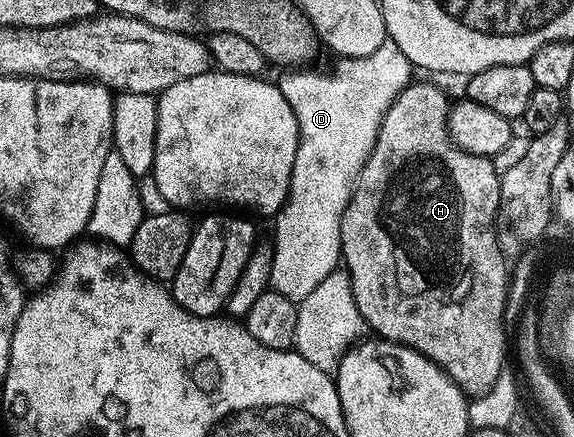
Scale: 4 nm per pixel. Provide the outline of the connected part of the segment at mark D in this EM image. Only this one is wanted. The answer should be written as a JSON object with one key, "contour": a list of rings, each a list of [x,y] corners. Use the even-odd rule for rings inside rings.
{"contour":[[[390,39],[378,46],[373,53],[361,58],[346,57],[340,58],[338,65],[333,75],[327,77],[319,73],[307,73],[305,69],[295,69],[283,73],[283,77],[277,81],[277,86],[281,89],[282,96],[289,101],[290,108],[293,109],[294,116],[297,117],[299,144],[297,145],[297,157],[293,161],[293,173],[291,174],[291,184],[287,189],[287,199],[284,200],[283,206],[279,208],[274,216],[275,222],[275,239],[273,239],[274,253],[272,259],[272,271],[270,286],[277,293],[289,295],[292,297],[298,296],[300,293],[306,292],[308,289],[315,287],[325,279],[330,271],[336,270],[341,263],[341,217],[345,213],[345,209],[349,205],[352,193],[355,192],[355,184],[359,182],[359,174],[361,169],[367,164],[367,158],[371,156],[371,151],[375,147],[375,142],[379,136],[381,121],[384,119],[385,113],[391,107],[393,101],[399,96],[400,92],[407,86],[410,86],[413,72],[413,65],[405,53],[397,44]]]}

